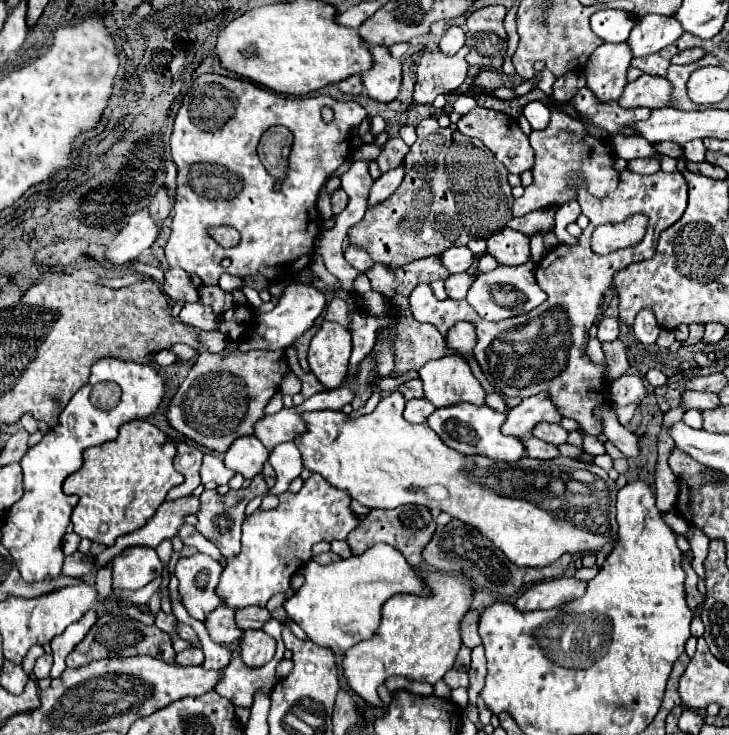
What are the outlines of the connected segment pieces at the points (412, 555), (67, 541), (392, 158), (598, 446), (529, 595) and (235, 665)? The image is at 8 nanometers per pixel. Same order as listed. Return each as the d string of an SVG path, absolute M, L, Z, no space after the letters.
M403 505L403 507L395 507L395 509L371 509L369 515L359 517L359 525L347 535L347 543L353 551L353 555L365 553L375 543L387 543L387 545L399 549L413 567L419 567L423 561L421 551L431 541L431 535L435 533L435 529L437 529L437 523L431 517L427 507Z
M73 531L65 533L65 537L63 537L63 553L73 555L77 551L77 547L79 547L79 541L81 541L81 537L77 533L73 533Z
M397 137L397 139L389 139L389 141L385 143L385 149L381 151L381 155L377 157L379 169L385 173L385 171L389 171L389 169L399 167L399 165L403 163L405 155L407 155L407 149L409 149L409 145L405 145L403 139L399 139L399 137Z
M584 433L582 435L583 439L583 450L592 455L602 455L606 453L604 444L597 439L596 436L589 435L587 433Z
M559 577L553 581L535 583L529 587L515 603L521 611L535 611L535 609L553 609L571 599L577 599L585 593L587 581L575 577Z
M271 617L263 625L262 630L271 634L277 642L277 652L271 663L253 669L253 667L247 667L241 657L235 657L235 659L231 659L229 667L224 669L223 681L220 681L219 687L214 689L219 695L233 701L237 707L251 707L253 697L259 691L269 693L273 689L273 685L277 683L276 667L286 650L281 638L282 625Z

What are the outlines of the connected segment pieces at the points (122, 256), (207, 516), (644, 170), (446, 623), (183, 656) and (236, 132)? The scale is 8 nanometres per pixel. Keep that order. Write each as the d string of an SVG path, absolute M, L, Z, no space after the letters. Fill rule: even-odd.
M141 211L127 223L127 229L121 229L113 243L105 249L105 259L111 267L121 267L129 261L135 261L139 253L149 249L159 235L159 225L151 219L149 211Z
M257 475L253 477L251 485L247 489L237 489L237 491L229 491L225 495L219 495L217 491L203 491L201 495L201 501L199 501L199 511L197 511L197 531L207 537L211 543L215 543L221 551L223 557L233 557L239 553L241 549L241 519L245 517L245 507L247 503L257 497L257 495L265 495L269 489L265 485L265 479L263 475Z
M633 159L629 161L629 169L641 175L651 175L661 169L661 159Z
M427 571L423 573L427 587L433 591L431 597L415 595L395 595L383 603L381 625L371 639L361 641L343 655L343 677L347 679L351 691L365 699L367 705L387 711L387 705L381 703L377 687L387 681L391 675L401 675L409 681L427 681L437 683L453 667L455 657L461 647L459 621L469 611L473 589L463 575Z
M199 647L185 649L185 651L175 655L175 663L177 665L201 665L203 663L203 651Z
M205 73L199 75L189 93L183 97L183 105L175 117L175 127L171 135L171 155L177 165L177 195L173 207L173 223L171 223L171 237L165 245L165 257L169 267L181 267L187 273L195 273L201 277L205 285L217 285L221 273L229 275L263 275L267 281L283 281L295 279L309 263L315 251L315 239L321 231L319 211L317 211L317 197L319 189L327 177L331 177L343 161L349 157L349 143L351 131L359 127L359 123L367 117L367 109L355 101L335 101L327 95L317 97L283 97L273 91L267 91L251 81L223 77ZM327 105L335 111L335 119L325 123L321 119L321 107ZM283 125L287 127L293 137L293 149L289 157L289 173L281 185L275 185L273 177L265 171L257 157L257 145L261 135L273 127ZM217 225L235 227L241 233L241 241L237 247L223 249L215 243L207 229ZM229 257L231 267L221 267L221 259Z

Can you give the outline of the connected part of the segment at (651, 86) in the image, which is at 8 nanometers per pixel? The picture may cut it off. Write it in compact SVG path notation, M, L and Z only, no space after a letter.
M641 75L633 83L627 83L623 95L619 97L619 105L625 109L647 107L661 109L667 107L671 97L671 83L665 77Z

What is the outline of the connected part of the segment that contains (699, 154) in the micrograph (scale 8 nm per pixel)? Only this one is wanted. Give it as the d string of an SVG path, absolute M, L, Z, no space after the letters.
M693 139L687 142L684 146L684 155L693 163L701 163L705 161L705 149L701 139Z

